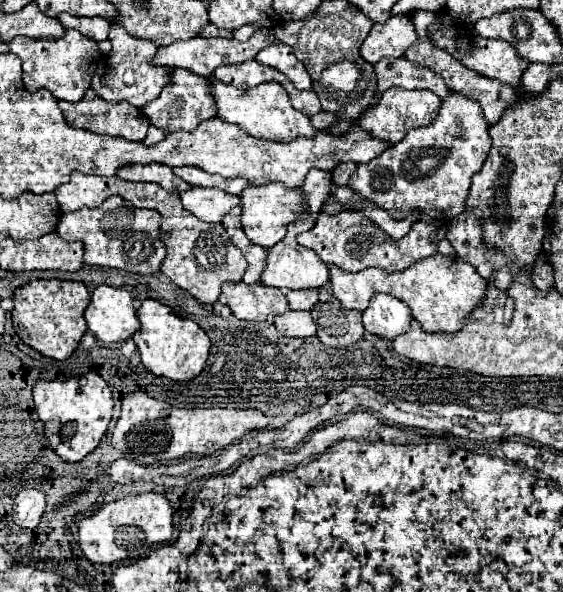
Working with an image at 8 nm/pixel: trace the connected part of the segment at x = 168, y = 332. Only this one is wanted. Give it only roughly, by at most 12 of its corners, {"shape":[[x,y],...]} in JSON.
{"shape":[[141,302],[133,340],[149,372],[191,380],[211,344],[189,318]]}

